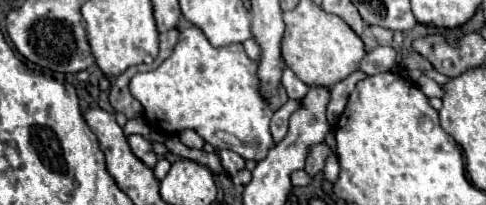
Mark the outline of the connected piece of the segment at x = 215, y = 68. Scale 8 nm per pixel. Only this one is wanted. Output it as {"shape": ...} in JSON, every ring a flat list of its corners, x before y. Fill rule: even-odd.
{"shape":[[192,25,180,31,172,55,166,61,162,61,160,67,134,75,134,79,130,81,130,91,134,83,134,97,142,103,144,117,156,131,170,135,170,133,180,133,184,129,194,129,214,149,232,149,244,159,260,161,266,155,266,151,272,147,272,135,268,129,272,111,258,93,256,67,258,63,244,53,240,43,216,49,208,43,206,35]]}

